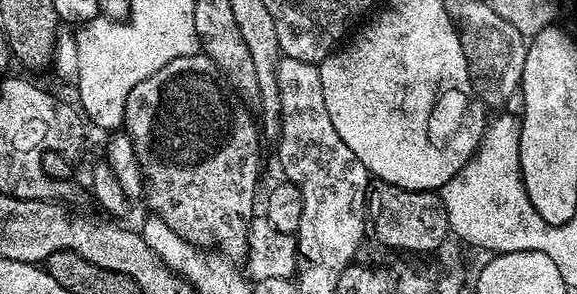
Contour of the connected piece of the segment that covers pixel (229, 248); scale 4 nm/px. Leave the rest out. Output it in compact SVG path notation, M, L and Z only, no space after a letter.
M202 52L171 60L132 88L126 98L123 130L134 146L134 158L144 178L143 202L153 209L150 211L188 242L220 248L229 255L236 252L243 236L251 230L249 217L253 214L253 197L257 194L259 132L254 119L252 122L243 111L229 107L213 76L213 61Z

